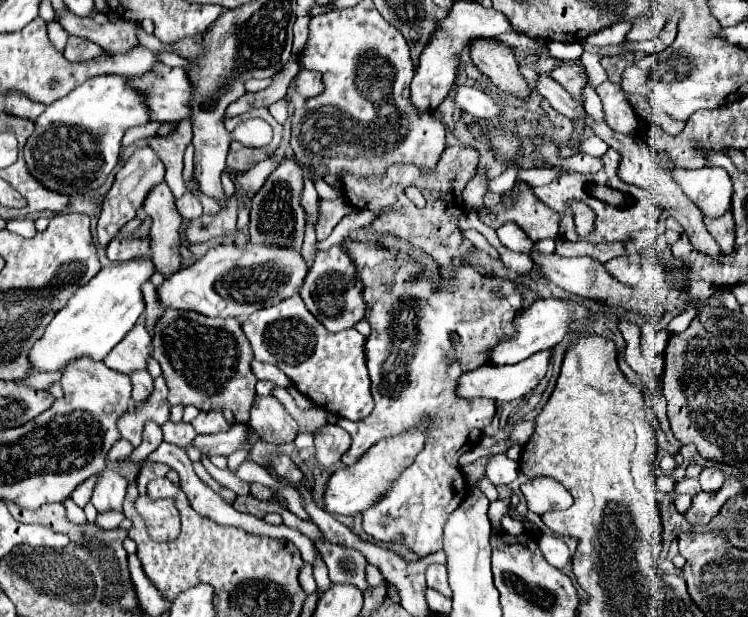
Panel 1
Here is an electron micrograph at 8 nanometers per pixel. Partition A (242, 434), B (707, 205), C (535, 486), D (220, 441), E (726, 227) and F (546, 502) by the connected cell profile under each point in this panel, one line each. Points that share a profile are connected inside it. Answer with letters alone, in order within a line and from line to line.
A D
B
C F
E

